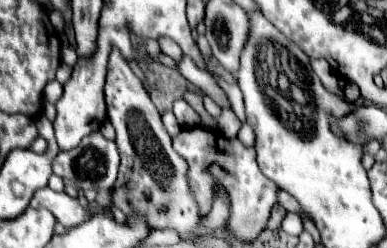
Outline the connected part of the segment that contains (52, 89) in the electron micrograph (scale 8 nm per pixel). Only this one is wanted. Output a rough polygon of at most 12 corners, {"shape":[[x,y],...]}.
{"shape":[[50,82],[44,98],[56,104],[62,96],[62,84]]}

